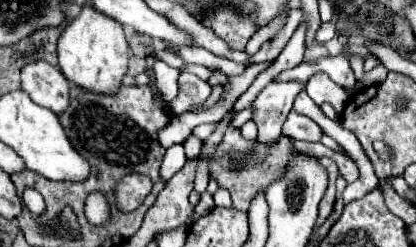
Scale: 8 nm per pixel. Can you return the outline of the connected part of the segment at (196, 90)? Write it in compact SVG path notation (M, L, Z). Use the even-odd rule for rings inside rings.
M181 73L179 75L179 95L169 103L171 111L175 115L191 111L195 105L201 105L211 95L211 85L207 81L201 81L193 73Z

